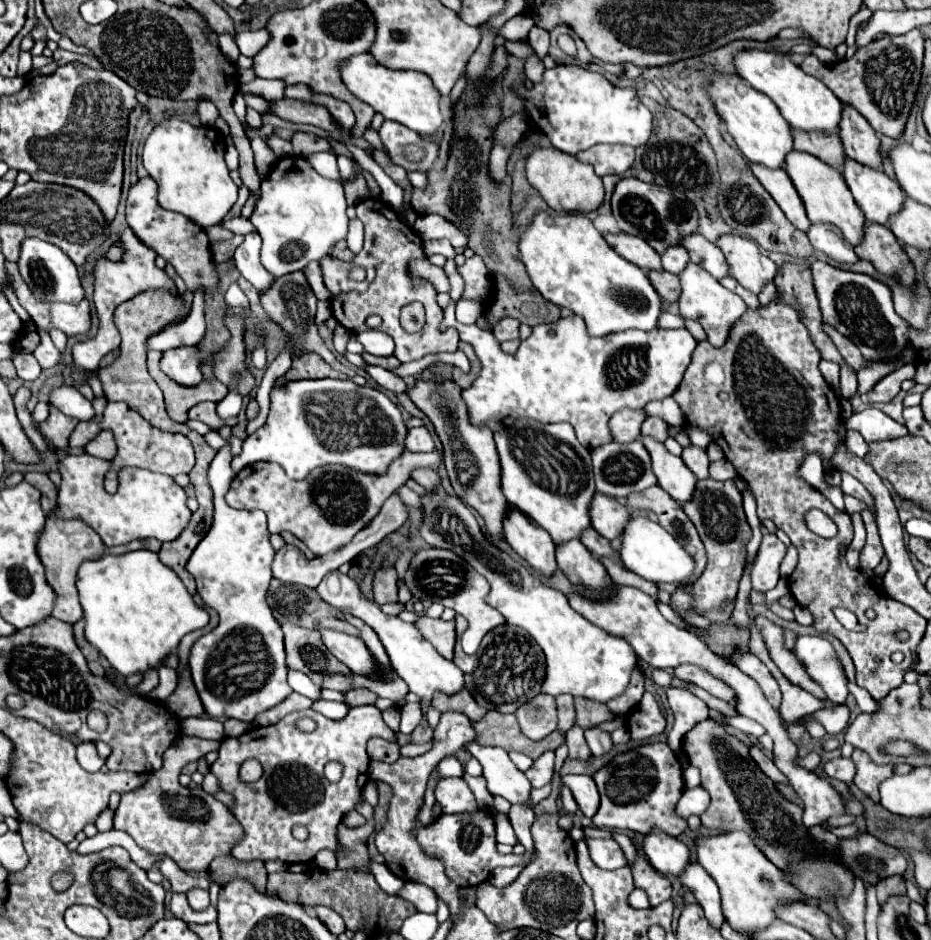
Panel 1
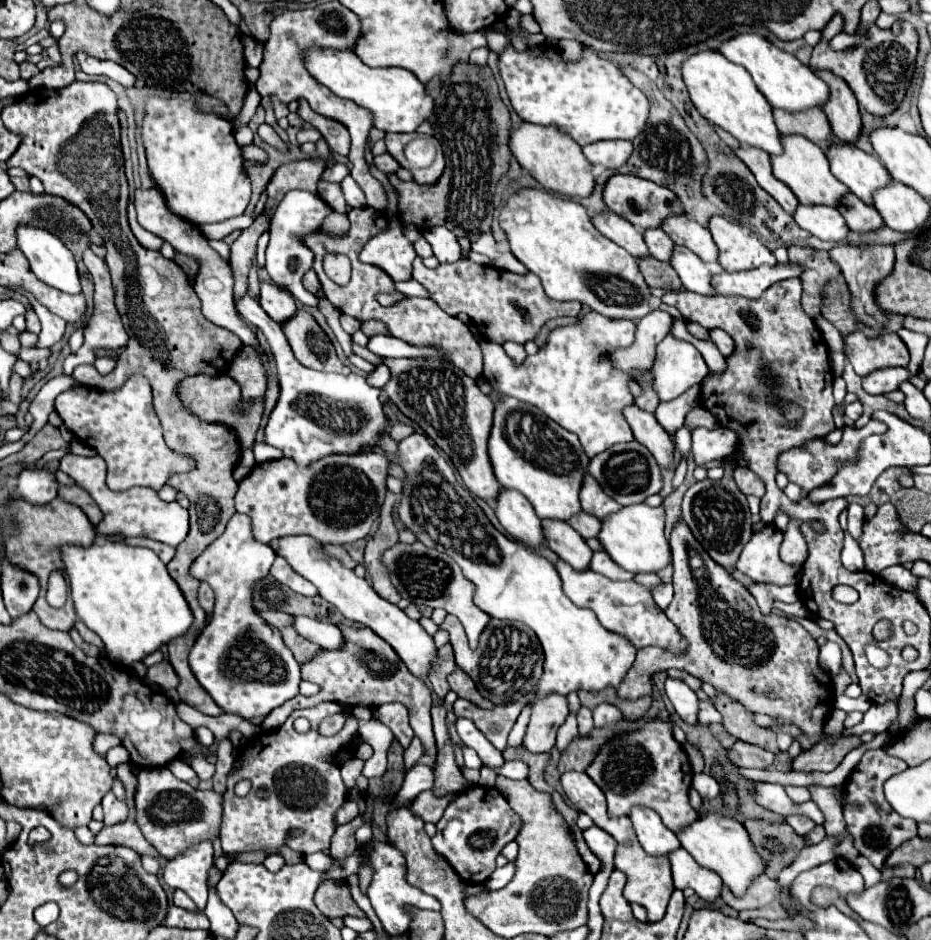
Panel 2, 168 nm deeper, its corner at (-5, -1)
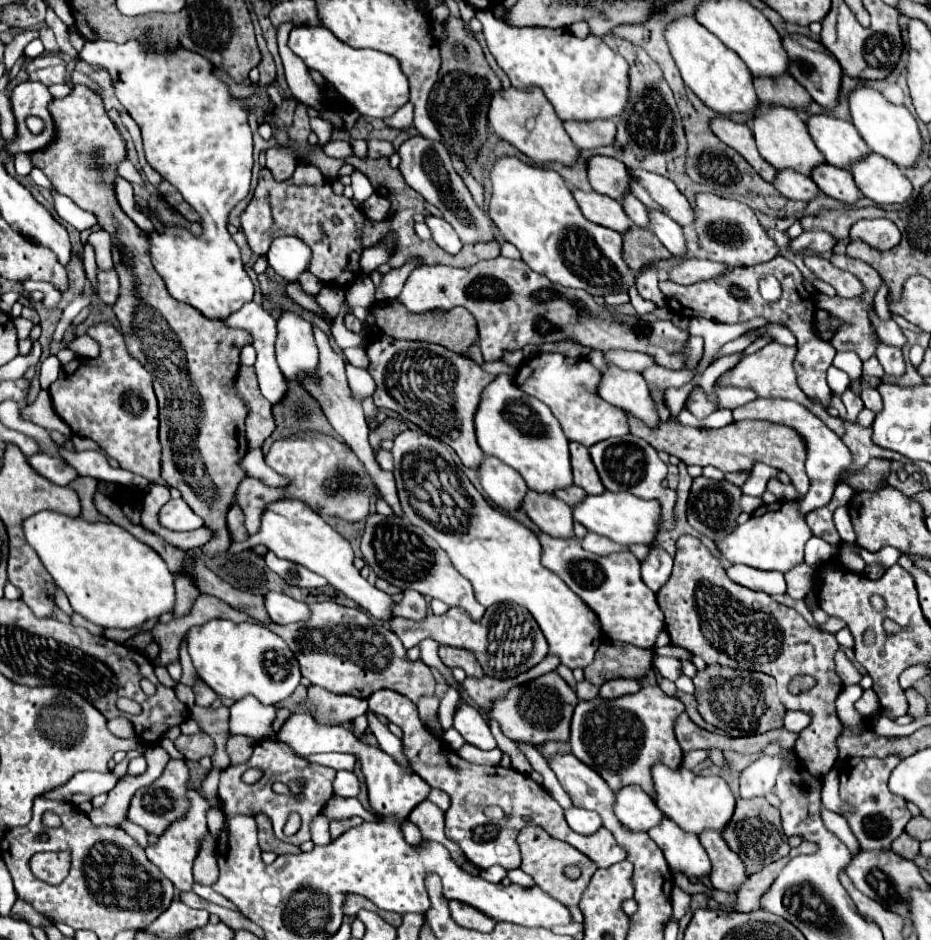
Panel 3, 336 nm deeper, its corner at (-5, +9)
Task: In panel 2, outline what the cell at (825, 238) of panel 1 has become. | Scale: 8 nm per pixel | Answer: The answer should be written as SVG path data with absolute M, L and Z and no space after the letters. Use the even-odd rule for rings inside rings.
M799 204L793 218L803 230L817 236L819 240L827 240L833 244L847 244L849 228L847 228L845 218L839 214L837 208L801 206Z

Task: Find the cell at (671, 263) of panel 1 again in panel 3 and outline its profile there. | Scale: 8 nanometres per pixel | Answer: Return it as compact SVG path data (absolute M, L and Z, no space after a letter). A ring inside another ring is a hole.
M625 194L625 198L621 198L621 206L623 206L625 214L633 220L633 224L637 224L641 228L647 228L649 226L647 208L633 194Z

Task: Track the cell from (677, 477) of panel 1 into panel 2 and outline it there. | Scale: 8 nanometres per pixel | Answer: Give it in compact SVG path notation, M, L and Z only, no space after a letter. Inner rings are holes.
M635 404L625 408L625 420L629 422L635 440L643 444L657 460L659 466L663 468L675 468L675 458L673 458L673 440L669 434L657 424L655 416L649 412L639 410Z

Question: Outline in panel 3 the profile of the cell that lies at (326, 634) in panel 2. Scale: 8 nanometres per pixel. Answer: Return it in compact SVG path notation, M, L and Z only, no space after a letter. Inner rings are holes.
M281 592L273 594L263 594L265 610L269 618L277 624L291 624L291 622L301 622L309 616L309 608L305 602L293 600L291 596L285 596Z

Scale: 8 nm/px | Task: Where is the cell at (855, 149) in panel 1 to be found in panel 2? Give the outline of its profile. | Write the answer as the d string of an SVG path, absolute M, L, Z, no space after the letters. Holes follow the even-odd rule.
M817 72L819 78L823 78L831 90L831 96L825 104L825 114L829 118L829 124L833 128L833 134L845 142L853 144L861 132L863 132L863 120L859 112L859 104L851 92L851 88L841 80L839 76L831 72Z

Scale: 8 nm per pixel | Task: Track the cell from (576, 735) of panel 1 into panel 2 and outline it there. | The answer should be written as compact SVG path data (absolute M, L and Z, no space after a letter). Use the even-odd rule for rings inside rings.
M581 706L579 714L577 714L577 722L579 722L579 736L587 738L587 736L591 734L591 730L593 730L593 720L591 720L591 710L589 710L589 708L583 708L583 706Z

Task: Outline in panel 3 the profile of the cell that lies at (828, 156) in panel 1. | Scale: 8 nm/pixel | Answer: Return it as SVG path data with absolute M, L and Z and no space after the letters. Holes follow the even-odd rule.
M785 74L785 78L753 78L753 84L757 98L769 106L799 108L811 102L811 96L805 92L805 88L789 74Z

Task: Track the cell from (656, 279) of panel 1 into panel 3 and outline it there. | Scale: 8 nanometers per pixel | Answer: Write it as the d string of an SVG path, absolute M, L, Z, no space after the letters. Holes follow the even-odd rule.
M631 226L631 230L623 234L621 256L633 272L639 272L651 262L671 258L669 250L665 250L665 246L657 242L657 236L651 230L641 230L639 226Z

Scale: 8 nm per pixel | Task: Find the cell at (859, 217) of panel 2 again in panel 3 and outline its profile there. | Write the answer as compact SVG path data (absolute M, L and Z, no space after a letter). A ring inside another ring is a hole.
M823 162L823 166L815 166L811 180L819 186L821 192L833 196L845 204L853 204L859 198L859 190L853 182L853 176L847 170L831 166Z

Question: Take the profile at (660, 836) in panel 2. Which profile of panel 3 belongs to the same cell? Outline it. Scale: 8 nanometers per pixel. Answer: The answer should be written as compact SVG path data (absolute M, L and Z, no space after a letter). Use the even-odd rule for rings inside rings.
M635 784L623 786L615 794L613 810L621 824L625 824L633 832L647 832L649 828L657 826L657 822L661 822L663 818L661 810L653 804L651 796Z

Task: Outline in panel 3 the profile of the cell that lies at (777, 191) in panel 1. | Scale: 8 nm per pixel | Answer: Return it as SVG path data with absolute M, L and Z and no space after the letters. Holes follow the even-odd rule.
M725 116L713 118L713 120L709 122L709 126L711 126L713 134L715 134L721 142L725 142L725 144L731 146L733 150L737 150L737 152L755 168L755 172L757 172L763 180L773 182L773 178L775 178L775 168L759 156L757 146L755 146L755 138L753 138L749 126L737 124L737 122L733 122L733 120L725 118Z

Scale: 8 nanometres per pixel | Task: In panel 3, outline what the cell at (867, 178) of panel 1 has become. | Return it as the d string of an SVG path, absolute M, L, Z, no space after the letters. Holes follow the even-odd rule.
M811 114L805 124L825 160L837 168L849 170L853 160L869 154L869 146L849 120L839 120L831 114Z

